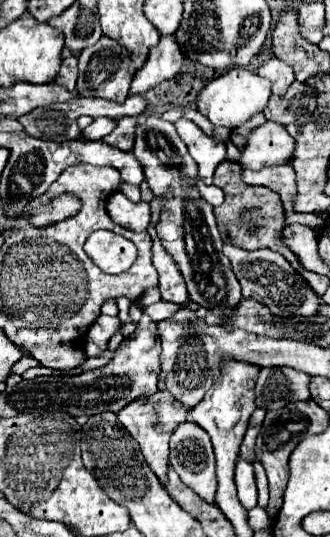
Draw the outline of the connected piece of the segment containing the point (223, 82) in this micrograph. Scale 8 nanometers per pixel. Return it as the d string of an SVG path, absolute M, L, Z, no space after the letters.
M236 67L226 71L224 75L208 81L202 91L196 97L196 105L198 111L208 117L216 127L226 127L226 129L234 129L238 125L242 125L244 121L248 121L252 115L260 113L268 99L270 99L272 91L270 91L270 81L248 71L246 67Z

